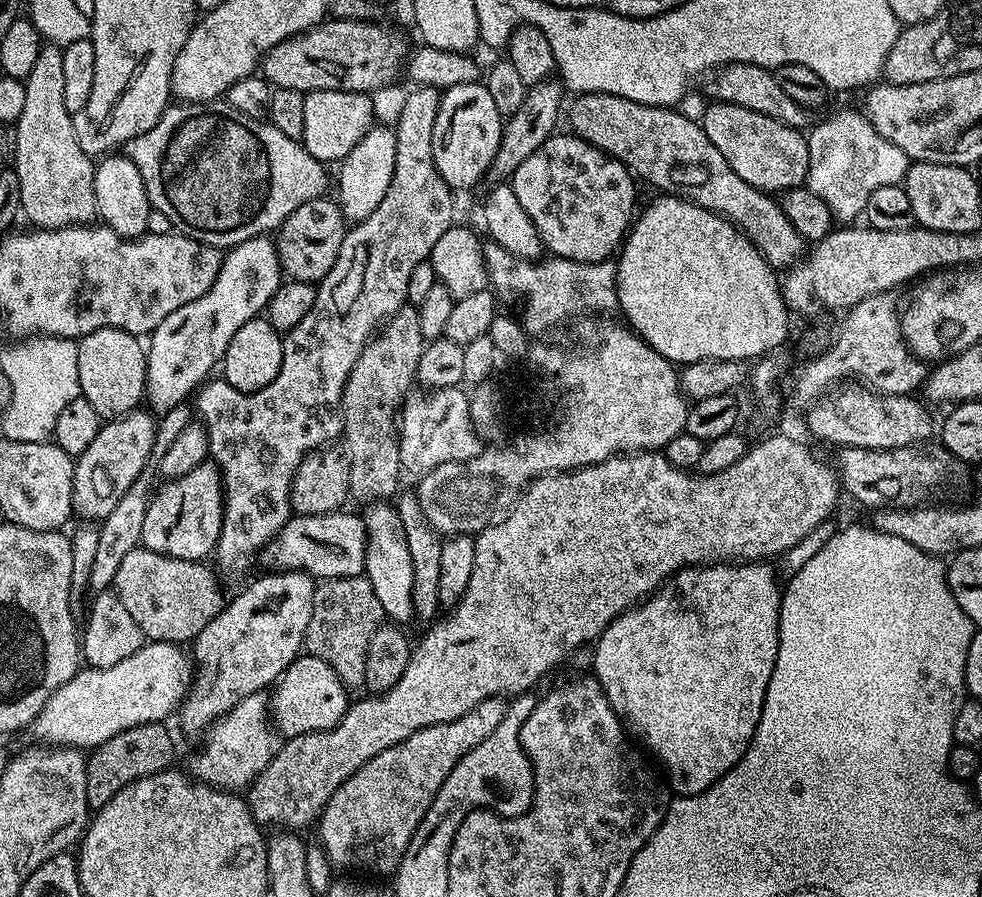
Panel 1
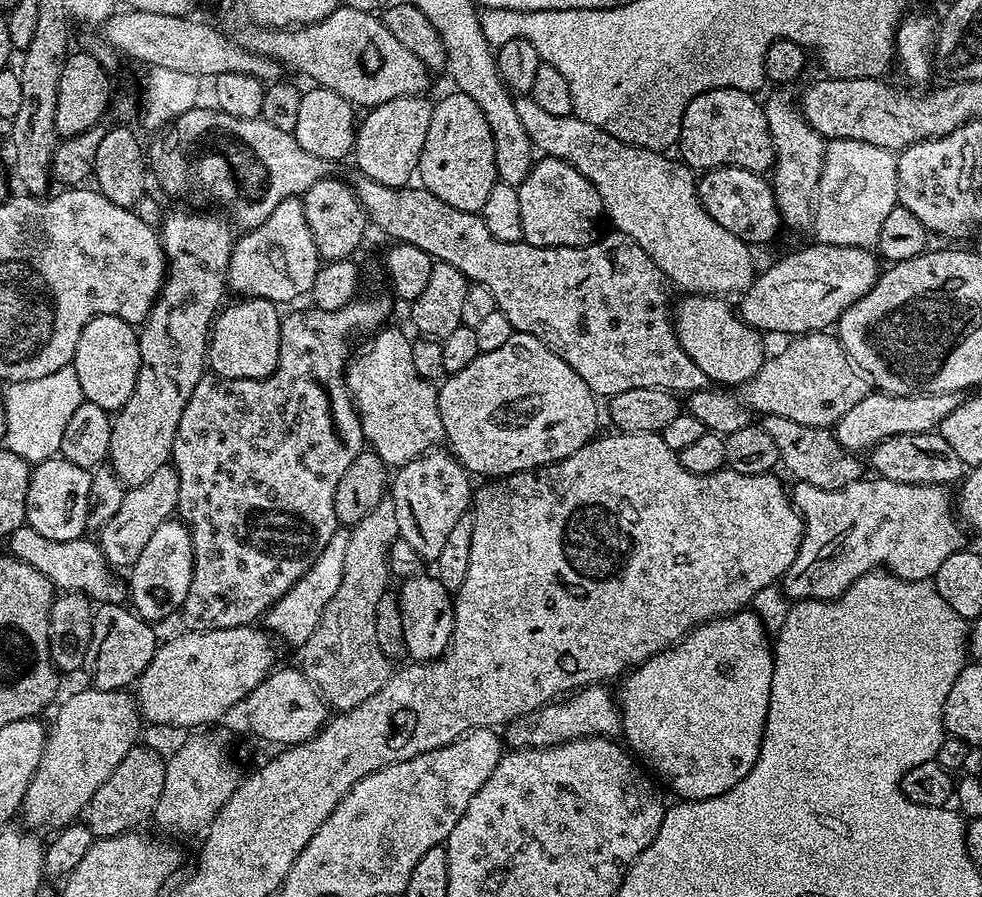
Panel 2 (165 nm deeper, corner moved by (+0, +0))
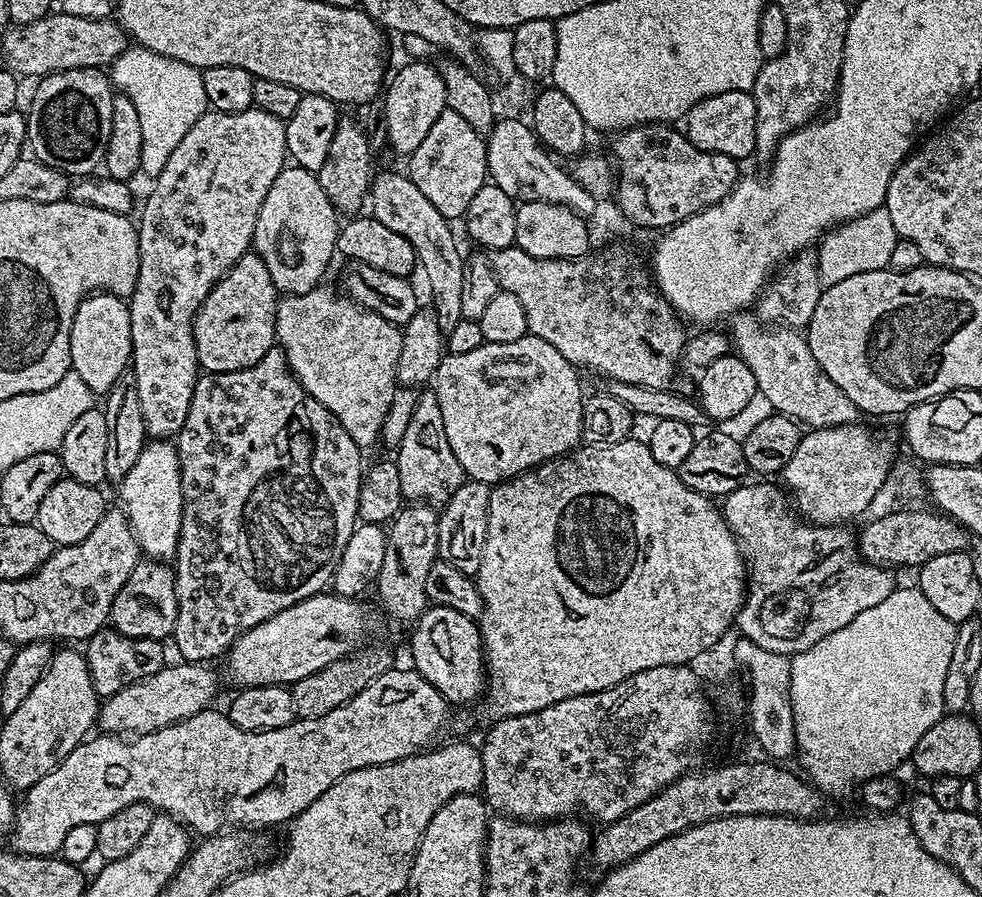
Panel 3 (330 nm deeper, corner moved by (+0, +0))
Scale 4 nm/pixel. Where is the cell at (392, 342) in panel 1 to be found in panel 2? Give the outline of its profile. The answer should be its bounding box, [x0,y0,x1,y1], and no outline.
[299,498,397,712]

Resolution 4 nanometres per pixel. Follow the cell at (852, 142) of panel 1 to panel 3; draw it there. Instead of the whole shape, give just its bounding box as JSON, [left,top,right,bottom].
[817,206,899,285]

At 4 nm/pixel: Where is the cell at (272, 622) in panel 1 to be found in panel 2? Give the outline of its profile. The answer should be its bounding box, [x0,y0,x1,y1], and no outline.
[262,527,349,646]

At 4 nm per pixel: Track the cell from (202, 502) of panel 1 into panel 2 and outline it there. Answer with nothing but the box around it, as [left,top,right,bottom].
[126,518,194,622]

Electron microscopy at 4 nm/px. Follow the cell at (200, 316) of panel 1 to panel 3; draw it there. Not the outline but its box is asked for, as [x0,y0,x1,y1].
[252,166,341,296]

